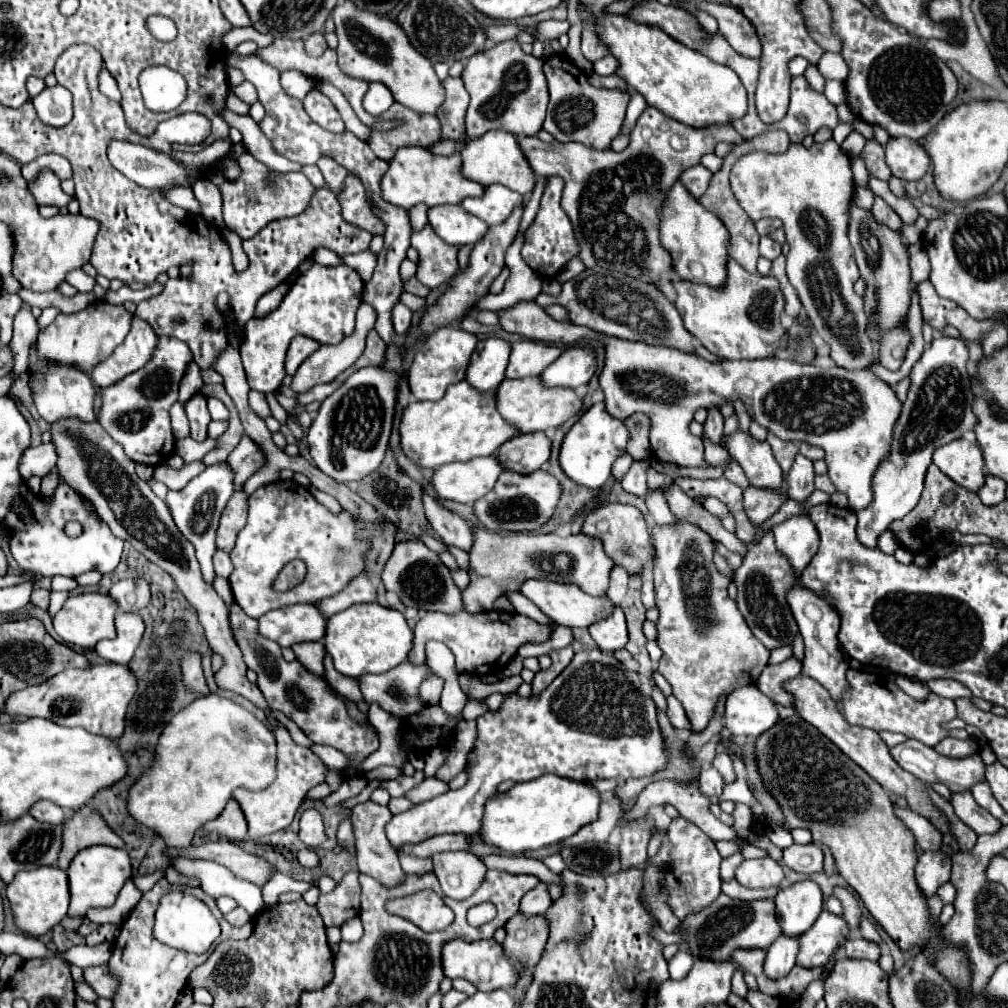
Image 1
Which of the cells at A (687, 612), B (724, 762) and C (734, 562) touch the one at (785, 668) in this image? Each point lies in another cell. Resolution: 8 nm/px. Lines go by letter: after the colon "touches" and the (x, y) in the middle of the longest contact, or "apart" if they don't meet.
A: touches (761, 673)
B: apart
C: apart

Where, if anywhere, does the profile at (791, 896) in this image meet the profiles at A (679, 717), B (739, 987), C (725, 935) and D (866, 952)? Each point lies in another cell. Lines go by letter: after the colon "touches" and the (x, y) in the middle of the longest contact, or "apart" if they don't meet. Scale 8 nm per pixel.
A: apart
B: apart
C: touches (777, 916)
D: apart

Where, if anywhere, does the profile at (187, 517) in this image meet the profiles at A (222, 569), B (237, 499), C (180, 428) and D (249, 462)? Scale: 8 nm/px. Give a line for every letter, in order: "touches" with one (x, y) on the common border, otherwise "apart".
A: touches (212, 562)
B: touches (220, 518)
C: apart
D: touches (232, 473)

